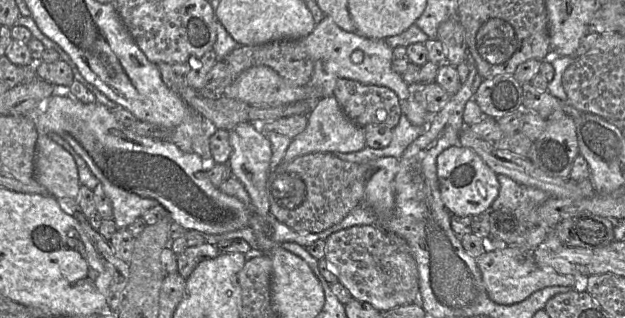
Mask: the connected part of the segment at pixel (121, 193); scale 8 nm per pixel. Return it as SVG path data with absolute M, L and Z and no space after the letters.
M57 90L47 99L43 99L28 117L35 124L39 135L51 132L60 135L84 159L112 202L117 229L127 229L137 217L153 207L163 207L173 221L187 230L206 234L231 232L250 224L251 209L211 183L208 174L203 170L203 161L199 155L183 152L169 140L137 135L129 126L119 123L113 112L101 103L83 104L65 90Z

